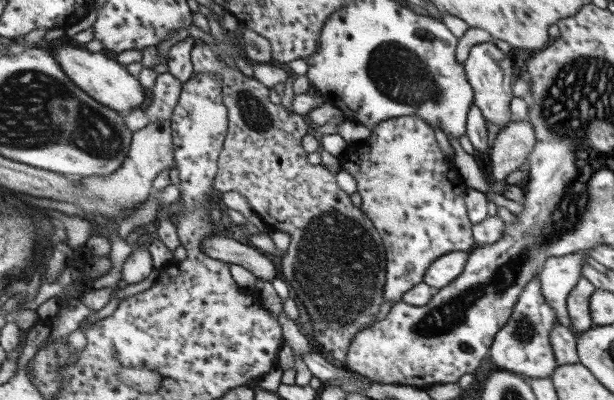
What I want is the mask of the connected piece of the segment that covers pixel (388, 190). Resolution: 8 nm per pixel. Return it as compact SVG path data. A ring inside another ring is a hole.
M409 115L379 123L373 129L370 140L351 144L338 157L338 161L340 167L355 179L357 191L362 198L361 207L383 236L388 259L384 295L387 296L388 303L393 301L395 305L402 302L404 294L423 283L427 271L438 258L457 251L472 253L478 247L472 235L473 221L467 209L470 187L459 176L456 165L442 153L438 141L434 139L434 128L421 117Z

